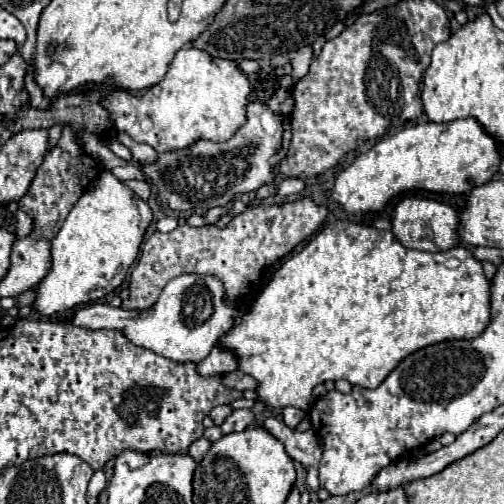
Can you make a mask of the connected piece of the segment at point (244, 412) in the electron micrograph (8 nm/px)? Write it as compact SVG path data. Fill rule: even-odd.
M237 409L223 421L221 433L227 435L227 433L233 433L233 431L243 431L245 427L251 425L251 421L253 421L251 409Z

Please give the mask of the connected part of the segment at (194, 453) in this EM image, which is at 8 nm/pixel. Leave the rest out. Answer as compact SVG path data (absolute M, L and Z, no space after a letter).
M201 437L201 439L197 439L191 447L189 447L189 455L199 463L201 459L203 459L203 455L207 453L207 449L211 447L211 443L207 443L207 439L205 437Z

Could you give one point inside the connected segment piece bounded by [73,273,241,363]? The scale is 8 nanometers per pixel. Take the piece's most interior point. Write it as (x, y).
(190, 315)

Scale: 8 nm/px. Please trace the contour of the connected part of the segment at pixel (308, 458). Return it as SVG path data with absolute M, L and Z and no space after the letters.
M269 417L263 427L285 445L285 451L293 461L305 467L307 485L313 491L319 491L319 461L323 457L323 441L317 437L317 433L313 429L291 429L277 417Z

